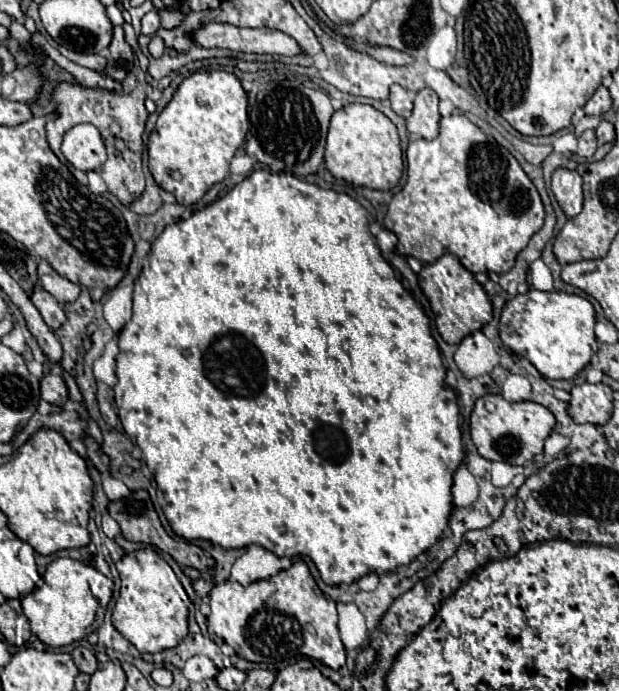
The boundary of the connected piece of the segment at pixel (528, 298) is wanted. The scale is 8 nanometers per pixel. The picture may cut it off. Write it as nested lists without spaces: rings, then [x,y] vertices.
[[[528,290],[504,304],[498,334],[508,352],[530,360],[544,378],[568,380],[590,364],[592,354],[598,350],[594,324],[594,306],[586,298],[566,292]]]

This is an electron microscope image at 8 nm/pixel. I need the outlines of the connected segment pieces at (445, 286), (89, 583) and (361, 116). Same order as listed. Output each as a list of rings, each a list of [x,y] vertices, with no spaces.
[[[444,254],[434,264],[424,264],[418,272],[418,282],[430,300],[436,328],[448,344],[458,344],[464,336],[480,330],[486,322],[490,322],[492,302],[486,290],[474,280],[474,274],[468,272],[456,256]]]
[[[58,558],[50,562],[42,578],[44,586],[22,598],[22,610],[30,620],[32,632],[42,644],[60,648],[98,630],[112,598],[112,580],[108,580],[96,568],[72,558]]]
[[[348,104],[332,114],[326,140],[326,168],[334,178],[372,190],[392,190],[402,176],[402,148],[396,126],[368,104]]]

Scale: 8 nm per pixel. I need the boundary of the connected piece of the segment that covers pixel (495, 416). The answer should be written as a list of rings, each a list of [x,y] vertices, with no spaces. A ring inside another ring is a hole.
[[[486,394],[476,400],[470,416],[470,434],[478,448],[478,454],[486,460],[498,460],[508,464],[526,464],[536,454],[542,454],[544,440],[554,430],[554,414],[532,400],[508,402],[500,394]]]

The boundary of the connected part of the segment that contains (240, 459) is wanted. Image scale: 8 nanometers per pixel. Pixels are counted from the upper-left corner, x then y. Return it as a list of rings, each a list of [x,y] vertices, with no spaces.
[[[254,170],[250,176],[246,176],[240,184],[236,184],[224,198],[216,200],[214,204],[202,208],[200,212],[194,212],[188,220],[180,220],[168,228],[152,242],[152,252],[146,256],[146,264],[140,272],[140,278],[136,280],[134,286],[134,310],[132,310],[132,320],[124,326],[124,330],[118,336],[118,346],[120,354],[116,360],[116,386],[114,386],[114,398],[118,406],[118,416],[122,420],[122,426],[126,434],[132,438],[132,442],[142,450],[142,458],[148,464],[153,479],[158,486],[158,502],[164,510],[166,520],[170,522],[172,530],[184,538],[184,540],[208,540],[212,544],[218,544],[222,548],[244,548],[250,544],[258,544],[272,554],[280,558],[296,558],[296,556],[308,556],[322,580],[328,586],[338,586],[338,584],[352,584],[360,580],[366,574],[388,574],[394,572],[398,566],[410,564],[414,558],[418,558],[422,552],[432,548],[436,542],[440,542],[442,532],[448,526],[450,512],[454,508],[452,504],[452,476],[464,462],[464,452],[462,452],[462,434],[458,426],[458,396],[452,388],[446,388],[446,368],[442,364],[442,356],[438,350],[436,340],[432,338],[430,332],[430,318],[426,316],[422,304],[418,304],[412,294],[402,286],[402,282],[396,278],[392,266],[382,258],[376,238],[368,232],[368,218],[366,210],[362,204],[358,204],[354,198],[348,194],[340,194],[334,190],[324,190],[316,184],[308,184],[305,180],[300,180],[292,174],[284,172],[268,172],[268,170]]]

